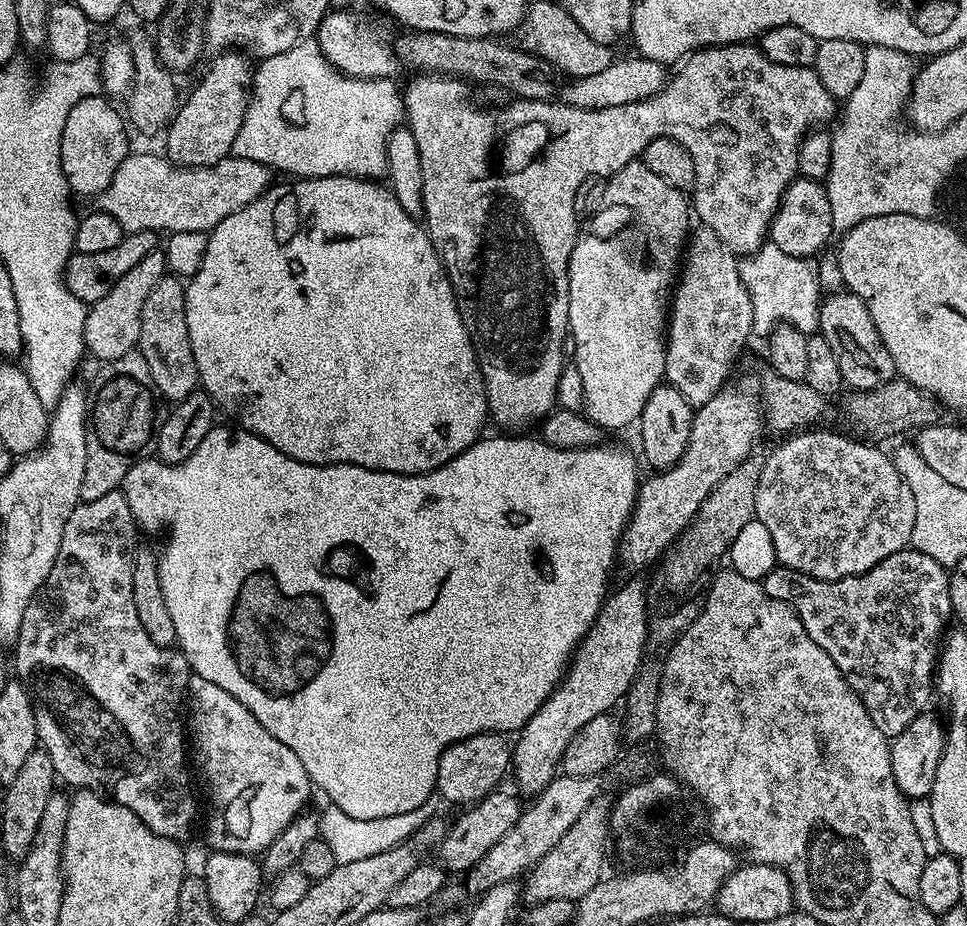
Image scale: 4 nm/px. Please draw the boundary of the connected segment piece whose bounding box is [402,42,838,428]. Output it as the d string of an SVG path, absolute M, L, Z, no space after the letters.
M745 42L743 44L721 44L719 46L713 46L710 48L701 48L689 55L687 59L683 61L680 73L676 77L669 79L665 83L664 88L657 96L651 96L649 100L640 100L638 102L632 102L626 106L610 106L609 108L603 108L602 110L590 110L588 108L574 108L571 104L567 102L553 102L552 100L522 100L519 98L513 99L511 102L513 104L508 104L505 108L488 108L485 112L480 112L478 105L472 101L473 89L469 87L465 81L454 77L454 76L441 76L439 74L416 74L411 78L412 81L408 84L408 89L405 87L403 89L402 95L404 98L404 115L406 117L406 127L414 134L414 142L418 144L418 162L422 166L422 202L424 203L424 215L422 217L423 227L428 233L430 242L434 246L434 250L440 255L440 260L444 264L444 270L448 273L448 281L452 284L452 289L456 295L456 305L460 311L460 317L462 322L466 326L466 330L470 334L472 339L472 345L476 351L476 361L480 367L480 373L484 379L484 389L486 390L486 398L488 399L488 414L491 423L501 424L504 428L528 428L532 423L535 425L537 422L543 421L544 417L548 415L549 412L553 411L557 407L558 401L556 401L556 391L560 388L560 375L564 372L564 348L566 352L566 341L569 339L570 333L568 330L568 319L570 318L570 278L568 277L568 267L570 266L570 254L574 250L576 245L576 238L578 235L578 217L576 211L574 210L574 198L576 197L576 191L578 186L582 186L582 182L587 180L595 180L597 178L607 178L613 176L615 172L620 172L624 169L627 164L633 163L641 155L642 146L649 144L655 136L668 136L674 142L678 142L684 147L685 150L690 154L690 158L694 162L694 174L696 175L696 180L692 183L690 189L690 208L696 216L700 219L699 223L703 227L708 228L714 234L718 236L720 241L728 247L737 257L744 257L750 255L752 252L756 252L762 247L770 236L770 229L772 227L772 219L774 214L780 208L780 199L782 194L786 189L790 187L793 180L797 179L798 173L796 167L798 166L798 146L800 145L800 139L810 131L819 129L824 126L824 123L828 119L835 117L838 112L838 102L829 94L826 90L826 86L822 86L822 82L818 78L815 67L803 68L802 66L782 66L778 62L770 62L770 58L766 58L766 54L760 47L755 43Z

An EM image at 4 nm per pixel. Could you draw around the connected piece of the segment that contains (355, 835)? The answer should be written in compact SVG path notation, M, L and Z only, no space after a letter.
M431 803L418 806L406 814L390 814L390 818L350 818L350 814L342 814L338 806L328 804L319 809L320 835L319 839L330 846L337 864L359 862L361 858L374 858L374 854L382 854L394 846L398 846L408 837L416 833L426 821L432 819L434 809Z

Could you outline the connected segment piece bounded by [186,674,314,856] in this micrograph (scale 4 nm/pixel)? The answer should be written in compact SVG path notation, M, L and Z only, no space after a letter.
M189 675L186 700L189 705L192 703L190 736L191 739L192 736L196 739L196 760L200 763L200 772L204 775L204 784L208 787L208 796L212 799L212 813L208 816L209 849L212 852L229 852L243 856L263 853L264 849L270 846L270 842L274 842L274 838L278 838L278 834L282 834L282 830L286 830L286 826L290 826L290 822L294 822L294 818L305 811L307 804L304 803L307 802L308 795L314 792L314 785L306 774L306 766L302 766L302 762L298 762L298 754L294 754L294 750L282 746L282 742L278 742L278 738L274 738L270 734L270 730L266 730L266 726L262 726L262 722L258 722L258 718L254 718L254 714L250 714L250 710L246 710L246 706L242 706L242 702L238 702L238 698L226 694L226 690L222 690L222 686L214 686L214 682L206 682L206 678L198 675Z

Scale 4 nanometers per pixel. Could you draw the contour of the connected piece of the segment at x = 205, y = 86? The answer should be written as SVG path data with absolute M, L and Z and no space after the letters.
M224 50L213 56L216 57L213 58L212 65L205 70L204 77L196 84L196 89L185 100L183 97L182 103L177 107L175 116L172 117L166 129L167 159L181 168L205 168L226 159L234 146L234 138L238 138L238 130L242 128L242 118L248 108L254 71L253 61L236 50Z

